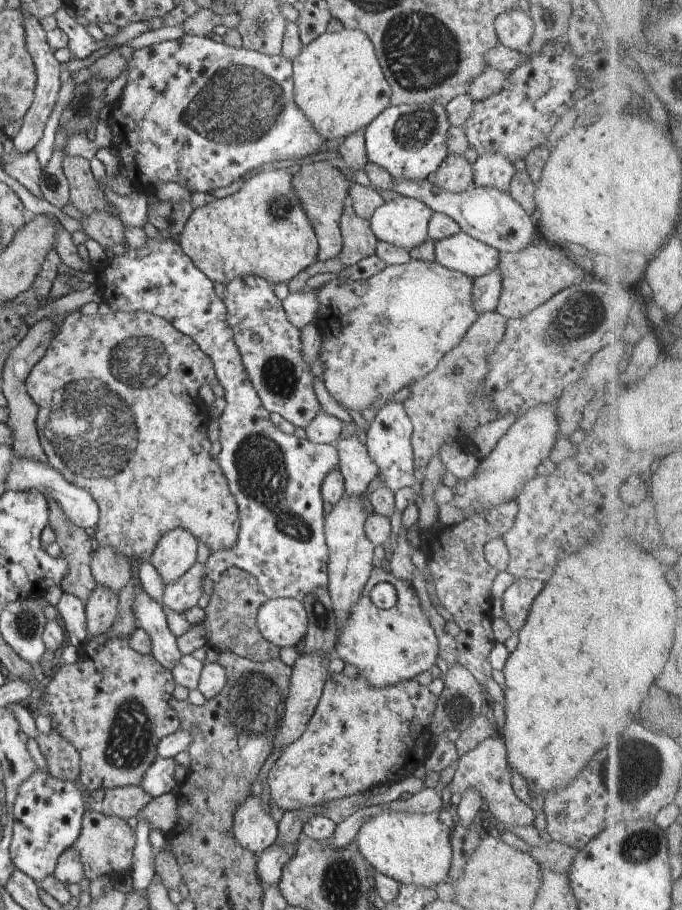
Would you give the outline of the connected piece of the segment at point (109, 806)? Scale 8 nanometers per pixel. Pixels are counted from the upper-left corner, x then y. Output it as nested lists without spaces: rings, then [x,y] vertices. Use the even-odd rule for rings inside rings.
[[[138,785],[117,787],[105,791],[104,800],[97,805],[97,808],[104,815],[113,815],[124,821],[140,815],[140,812],[153,800],[152,796]]]

